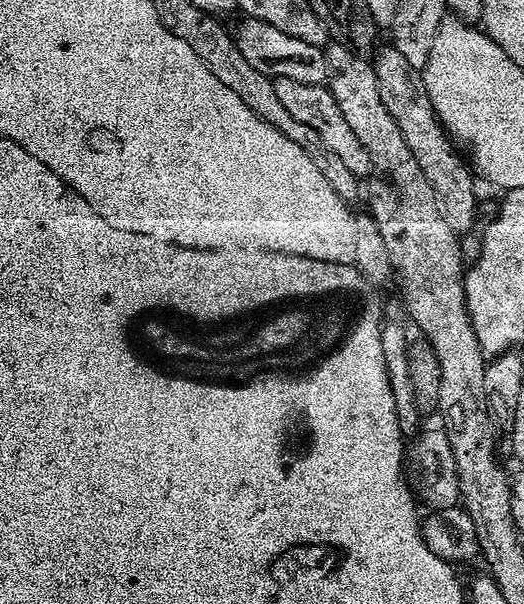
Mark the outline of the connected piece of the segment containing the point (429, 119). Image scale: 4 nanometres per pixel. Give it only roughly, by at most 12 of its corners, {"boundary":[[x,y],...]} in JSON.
{"boundary":[[392,45],[373,57],[379,99],[447,225],[476,224],[474,174],[453,151],[422,72]]}

